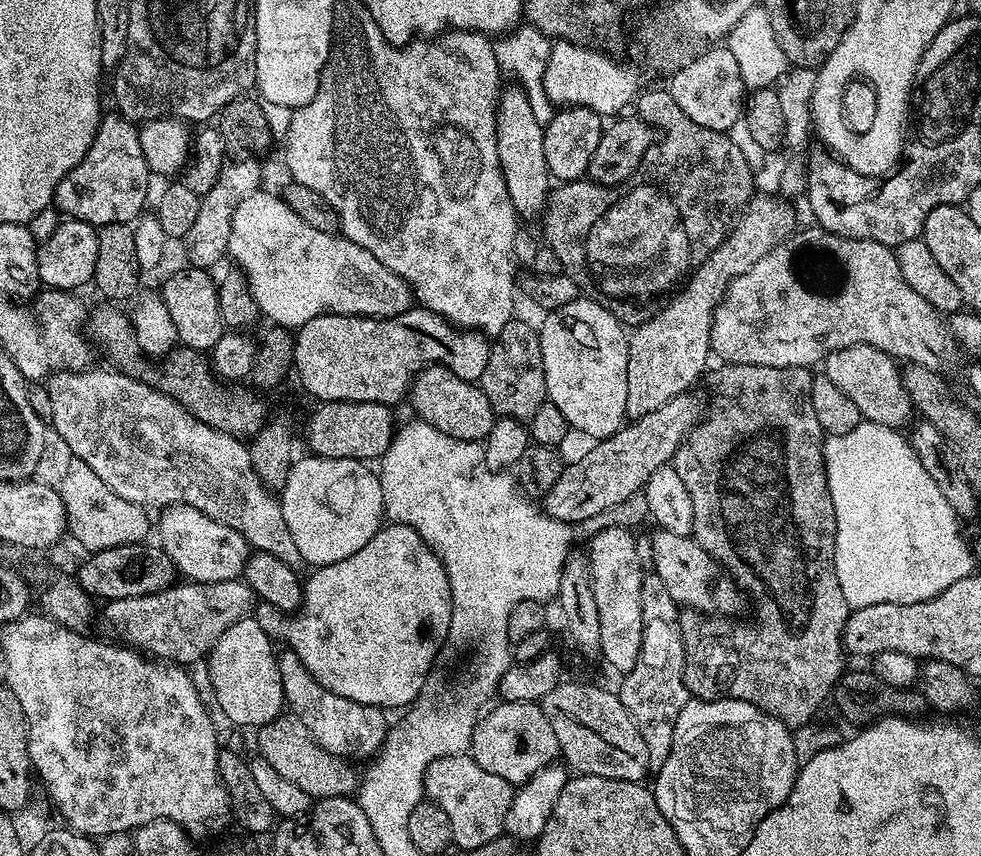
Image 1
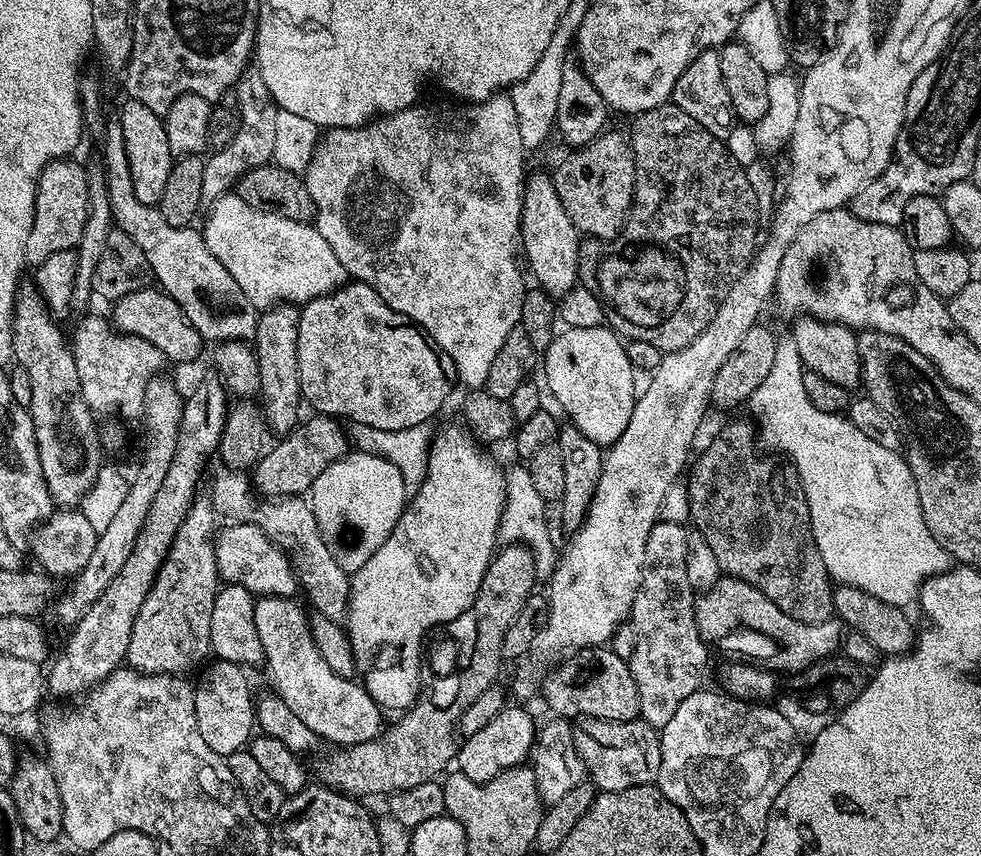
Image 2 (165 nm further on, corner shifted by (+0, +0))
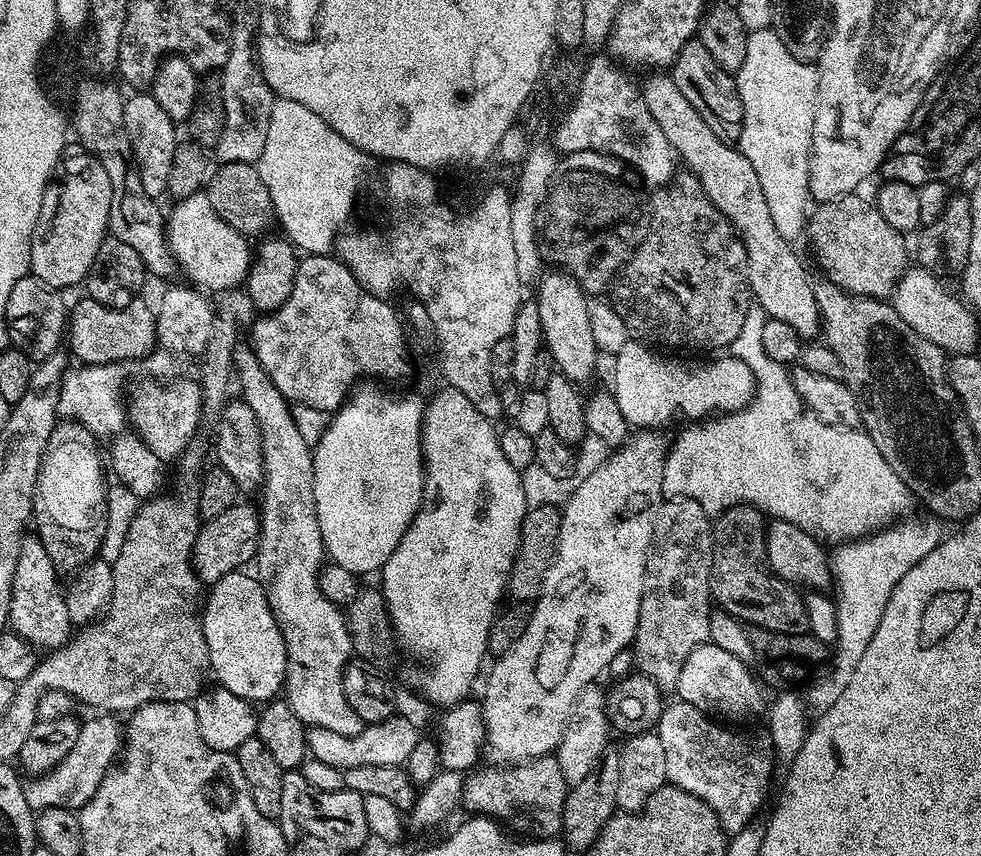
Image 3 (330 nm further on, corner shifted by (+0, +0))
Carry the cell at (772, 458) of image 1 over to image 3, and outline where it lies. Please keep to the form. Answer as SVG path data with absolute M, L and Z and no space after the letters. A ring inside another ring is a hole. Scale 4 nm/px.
M737 504L735 508L727 508L721 516L715 517L712 525L712 598L723 611L735 616L745 625L757 624L782 634L798 634L808 631L808 615L804 605L804 597L789 581L776 575L768 564L766 554L766 516L759 508L750 504Z

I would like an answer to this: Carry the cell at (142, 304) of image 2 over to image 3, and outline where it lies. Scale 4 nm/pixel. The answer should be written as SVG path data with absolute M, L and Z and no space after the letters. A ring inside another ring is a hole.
M83 298L76 305L71 305L70 315L66 320L66 344L72 347L71 355L77 356L81 365L118 364L124 360L140 360L151 357L157 347L156 314L150 307L137 298L124 308L107 308L102 302Z

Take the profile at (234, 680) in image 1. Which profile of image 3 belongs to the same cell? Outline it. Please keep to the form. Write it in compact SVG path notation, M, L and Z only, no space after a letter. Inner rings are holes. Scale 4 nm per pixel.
M397 714L386 722L365 725L357 735L348 736L334 730L312 727L306 730L309 755L320 763L343 772L357 766L396 766L401 767L409 758L420 733L415 724L403 714Z

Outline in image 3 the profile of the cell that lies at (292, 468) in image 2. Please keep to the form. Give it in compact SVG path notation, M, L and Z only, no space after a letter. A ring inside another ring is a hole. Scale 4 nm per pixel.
M238 502L218 518L203 521L192 551L192 569L205 585L218 583L231 572L247 569L256 559L260 541L260 512L252 504Z

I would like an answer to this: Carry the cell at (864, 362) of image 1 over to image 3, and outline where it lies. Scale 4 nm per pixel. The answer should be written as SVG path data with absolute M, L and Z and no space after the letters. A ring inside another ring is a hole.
M652 74L645 84L642 84L646 110L654 114L654 122L662 126L662 134L666 134L666 142L670 142L673 153L682 161L689 173L695 176L700 191L710 198L710 202L721 212L727 220L734 226L737 236L744 241L746 250L746 262L748 263L748 286L755 303L762 306L762 310L771 319L778 322L786 322L786 326L794 326L794 330L805 341L812 342L821 335L822 325L820 323L820 311L818 302L814 298L814 282L808 278L808 272L804 269L802 261L796 257L793 245L786 238L778 234L777 227L774 226L773 219L770 218L770 209L766 206L765 195L762 194L762 187L758 182L758 175L754 172L748 158L744 157L736 146L729 141L720 140L706 122L702 122L702 117L698 115L698 110L686 102L682 95L682 90L674 86L671 75Z

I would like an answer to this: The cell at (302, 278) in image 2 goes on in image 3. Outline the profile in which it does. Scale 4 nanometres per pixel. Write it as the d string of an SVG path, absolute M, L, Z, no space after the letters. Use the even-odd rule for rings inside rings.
M207 191L195 192L190 194L190 198L175 201L174 207L176 209L172 216L170 212L166 220L168 245L172 247L177 265L193 280L189 281L197 289L207 290L212 294L241 287L252 269L254 248L249 237L242 235L233 224L227 224L216 213L214 206L210 206Z

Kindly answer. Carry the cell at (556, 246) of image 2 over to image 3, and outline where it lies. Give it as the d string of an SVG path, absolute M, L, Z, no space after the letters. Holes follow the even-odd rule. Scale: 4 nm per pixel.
M563 270L548 271L545 271L543 275L539 277L538 287L540 286L540 289L534 293L534 299L540 306L544 343L549 354L552 355L555 360L555 367L562 370L563 375L571 378L573 381L581 382L580 380L584 380L587 376L595 374L596 356L598 357L598 349L594 342L594 334L588 328L588 305L590 300L587 295L582 294L579 282L573 280L567 272Z

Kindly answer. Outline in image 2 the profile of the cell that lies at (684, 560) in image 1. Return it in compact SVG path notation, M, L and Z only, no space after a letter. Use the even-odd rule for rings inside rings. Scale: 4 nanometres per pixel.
M725 575L711 588L701 591L694 600L696 625L704 643L713 649L729 652L729 657L766 668L777 674L795 674L820 660L841 651L846 628L839 619L822 622L798 622L790 618L762 590L750 586L745 580Z

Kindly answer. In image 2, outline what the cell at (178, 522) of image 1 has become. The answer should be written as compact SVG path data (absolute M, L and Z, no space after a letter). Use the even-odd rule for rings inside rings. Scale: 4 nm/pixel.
M232 522L229 528L221 527L214 536L214 558L216 575L225 585L237 584L245 587L256 598L261 596L295 597L298 592L296 569L284 551L258 526L243 522Z

